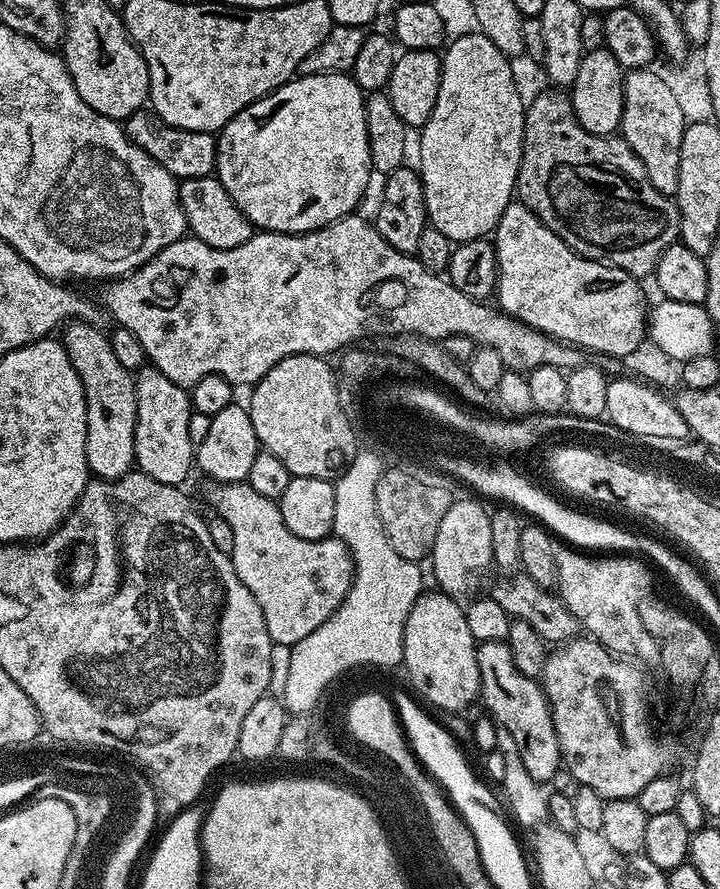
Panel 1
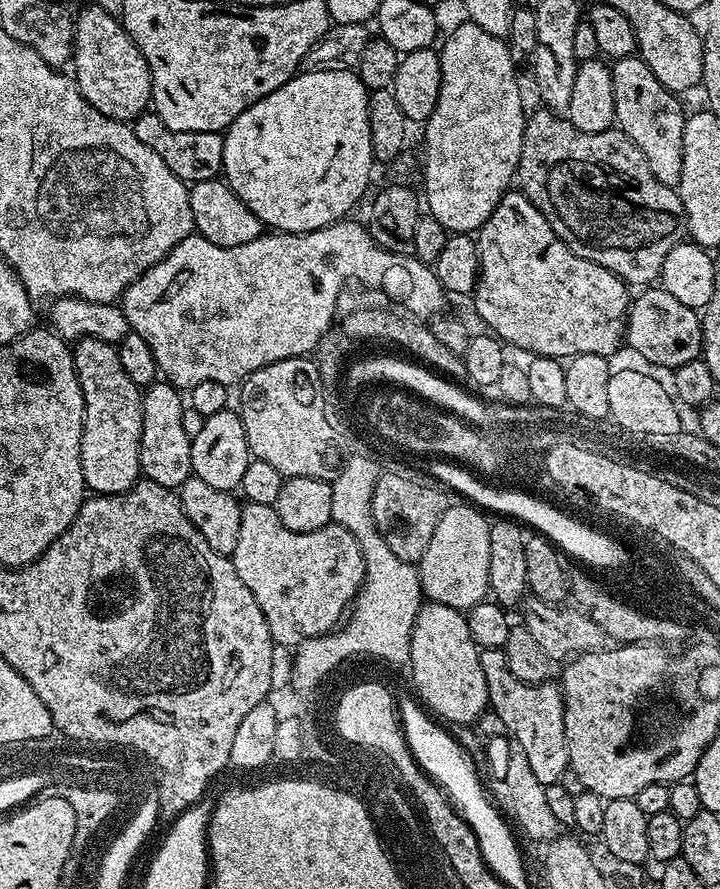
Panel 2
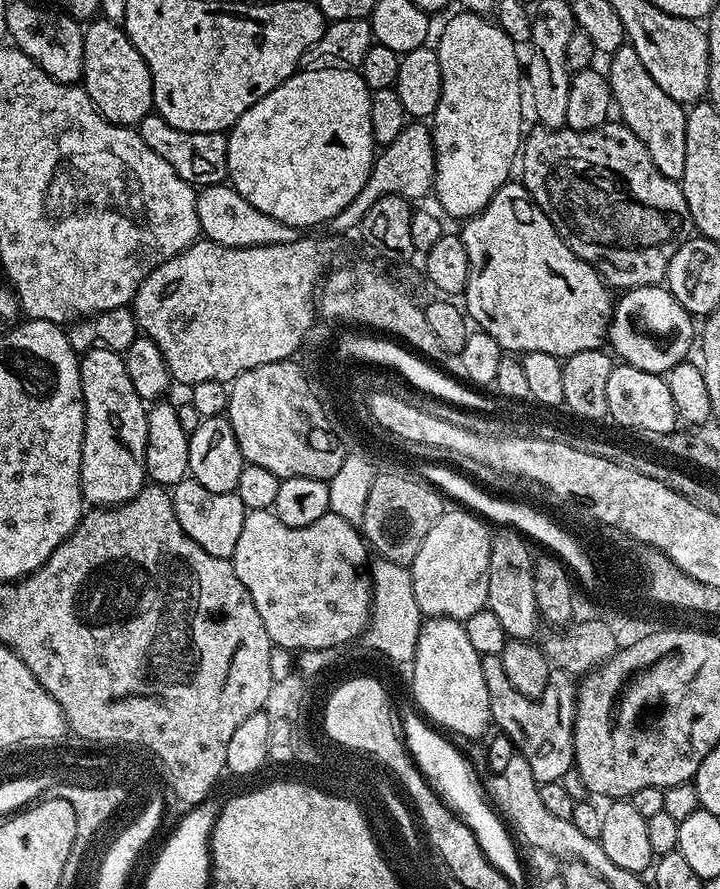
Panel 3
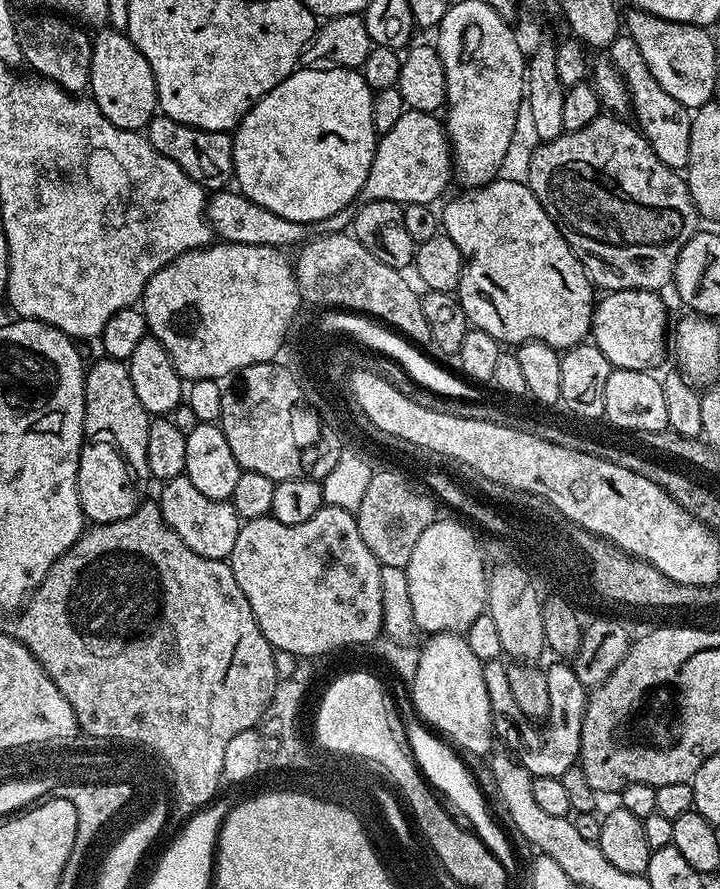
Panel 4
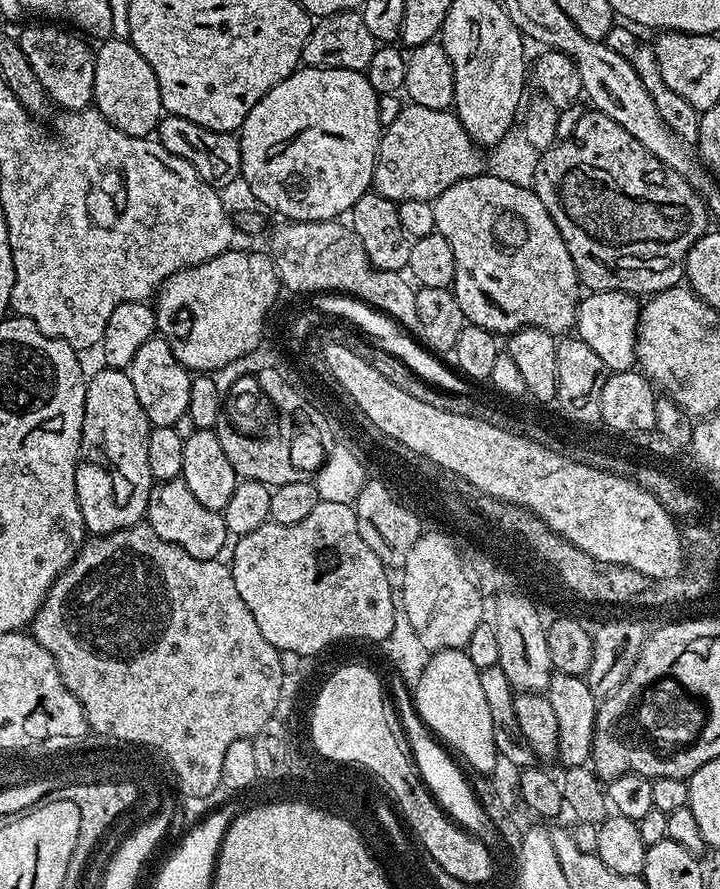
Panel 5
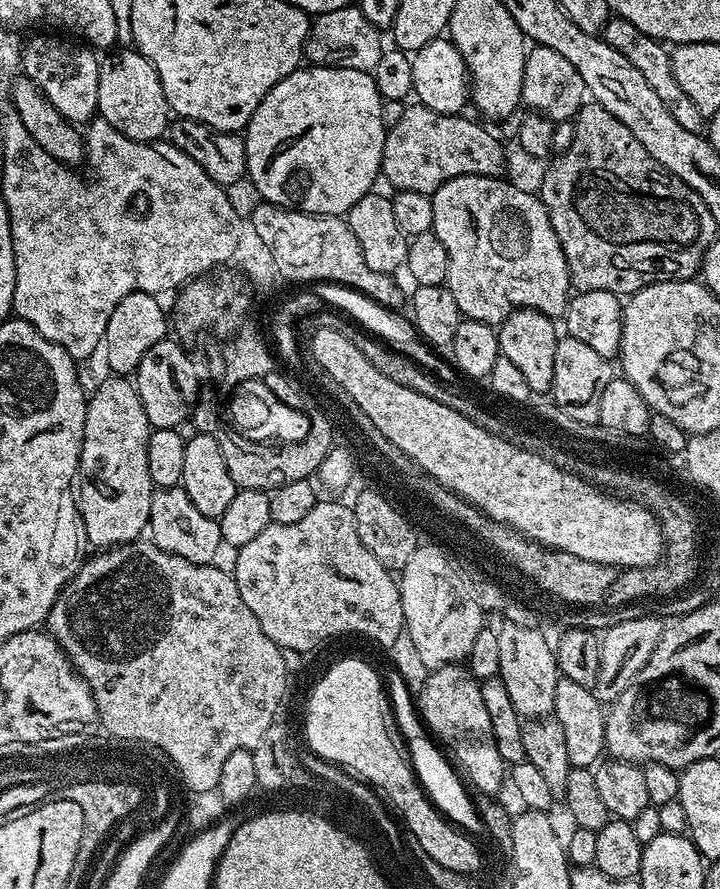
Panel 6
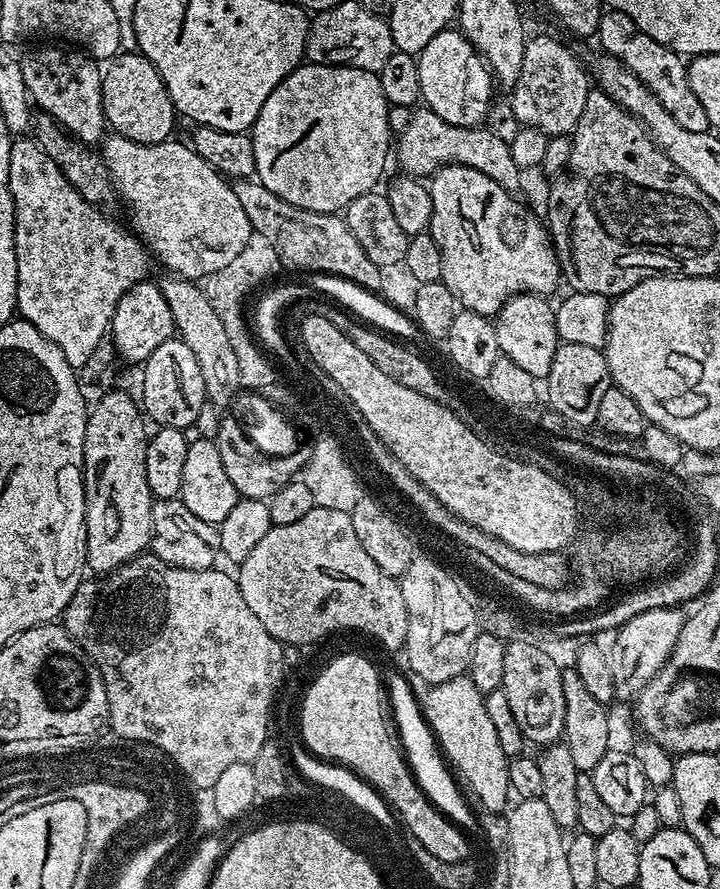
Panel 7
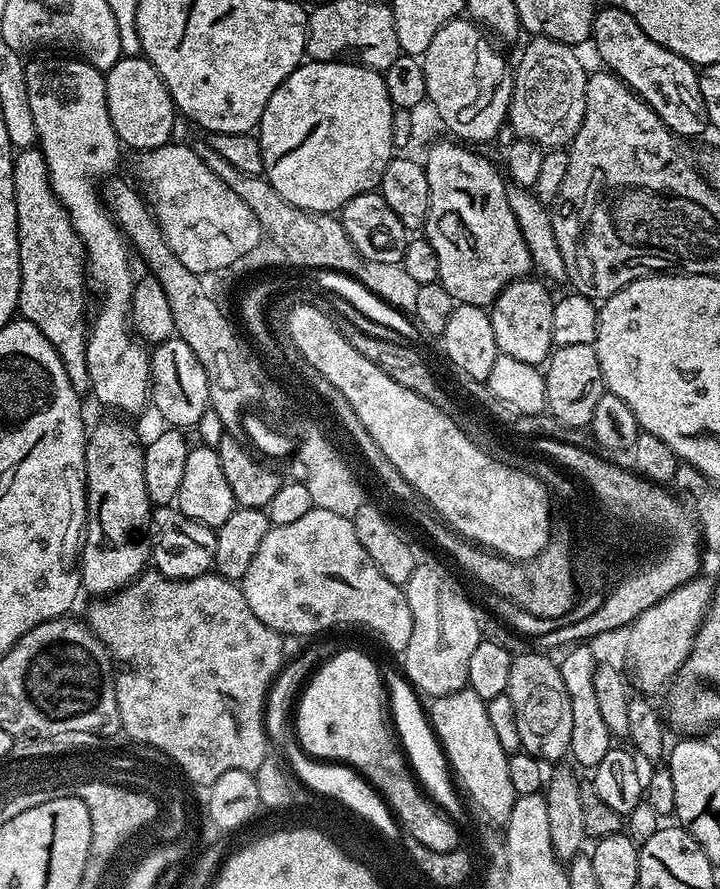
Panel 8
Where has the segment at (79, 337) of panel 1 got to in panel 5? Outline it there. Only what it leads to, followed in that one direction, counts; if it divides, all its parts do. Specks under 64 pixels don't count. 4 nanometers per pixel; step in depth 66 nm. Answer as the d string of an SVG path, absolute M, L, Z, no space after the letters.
M107 366L101 372L96 372L87 377L86 387L84 390L84 417L82 418L82 438L80 439L81 461L76 465L76 497L78 506L82 510L84 527L92 536L105 536L111 532L117 532L123 528L129 528L135 524L141 523L145 519L148 511L148 499L154 487L154 481L150 474L150 462L146 462L146 446L148 445L148 433L150 425L142 406L138 402L138 394L134 394L134 382L130 382L127 371L115 366Z

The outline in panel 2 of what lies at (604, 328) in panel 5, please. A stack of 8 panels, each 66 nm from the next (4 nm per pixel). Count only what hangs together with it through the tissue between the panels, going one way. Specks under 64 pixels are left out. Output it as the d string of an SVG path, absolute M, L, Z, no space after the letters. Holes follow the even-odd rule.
M648 286L640 297L631 301L626 321L626 344L640 356L645 356L652 364L668 364L673 361L681 364L687 360L695 360L702 352L702 337L699 323L688 324L690 309L682 306L678 298L673 298L662 286ZM668 308L672 311L673 326L668 321ZM673 340L673 344L672 344ZM673 356L673 360L672 360ZM672 360L672 361L671 361Z

